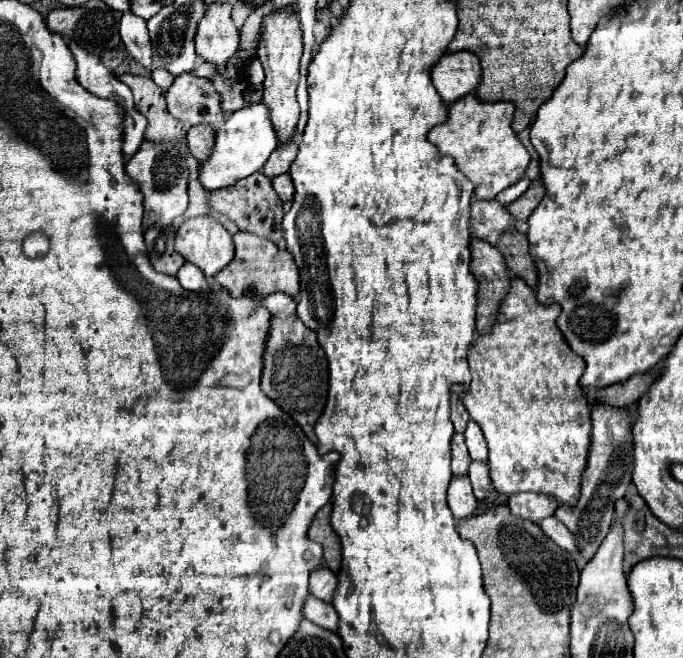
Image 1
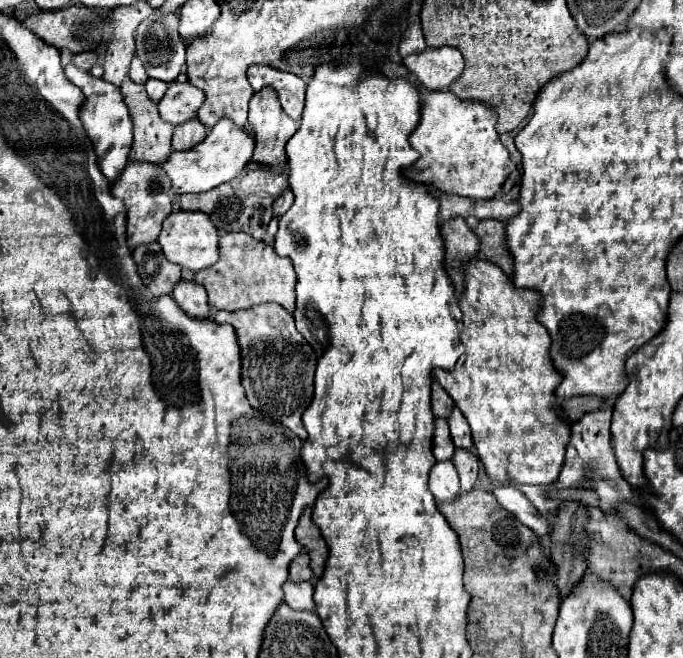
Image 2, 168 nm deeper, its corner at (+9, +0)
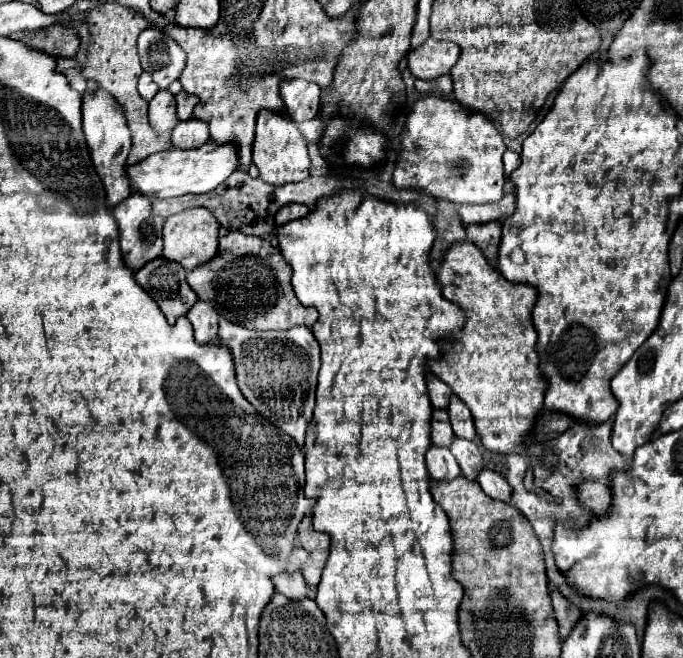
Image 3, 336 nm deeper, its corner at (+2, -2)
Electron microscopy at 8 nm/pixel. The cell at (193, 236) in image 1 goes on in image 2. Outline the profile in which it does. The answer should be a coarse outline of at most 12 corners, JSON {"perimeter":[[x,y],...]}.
{"perimeter":[[200,211],[166,217],[158,243],[192,273],[218,261],[218,231]]}

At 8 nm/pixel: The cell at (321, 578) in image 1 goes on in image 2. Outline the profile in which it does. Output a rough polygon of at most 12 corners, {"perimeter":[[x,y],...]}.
{"perimeter":[[300,553],[290,563],[292,581],[314,583],[308,553]]}

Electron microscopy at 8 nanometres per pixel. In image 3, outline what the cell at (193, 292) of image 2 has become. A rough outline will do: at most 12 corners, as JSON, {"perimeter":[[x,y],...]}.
{"perimeter":[[197,301],[187,319],[201,345],[217,343],[219,315],[213,303]]}

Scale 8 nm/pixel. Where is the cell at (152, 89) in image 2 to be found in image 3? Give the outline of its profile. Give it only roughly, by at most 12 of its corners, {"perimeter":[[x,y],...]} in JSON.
{"perimeter":[[161,89],[149,101],[149,123],[159,135],[179,123],[175,97]]}

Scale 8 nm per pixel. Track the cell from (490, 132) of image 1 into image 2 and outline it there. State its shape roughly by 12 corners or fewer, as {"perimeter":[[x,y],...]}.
{"perimeter":[[428,93],[408,177],[474,201],[516,163],[496,111]]}

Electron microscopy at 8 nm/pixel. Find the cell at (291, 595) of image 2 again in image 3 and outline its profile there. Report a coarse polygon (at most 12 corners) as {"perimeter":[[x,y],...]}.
{"perimeter":[[301,571],[279,573],[273,585],[289,599],[305,597],[307,583]]}

